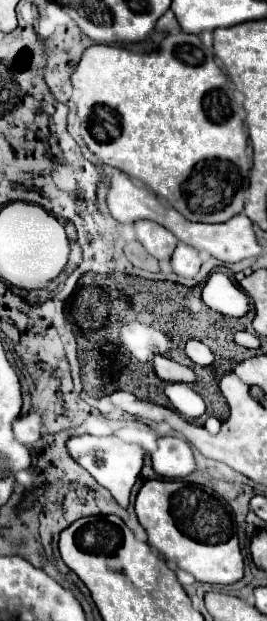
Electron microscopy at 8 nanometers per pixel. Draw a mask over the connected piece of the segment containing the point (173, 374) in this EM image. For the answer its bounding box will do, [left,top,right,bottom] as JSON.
[154,357,194,383]

